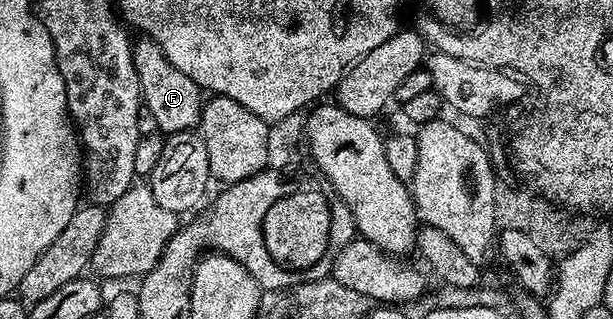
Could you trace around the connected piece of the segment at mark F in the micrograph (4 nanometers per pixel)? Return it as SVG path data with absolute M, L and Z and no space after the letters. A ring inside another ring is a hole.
M139 36L137 40L132 45L132 63L136 67L138 85L142 88L142 103L148 107L148 111L152 111L152 119L156 119L158 132L169 135L197 130L204 104L203 90L192 83L192 79L188 79L184 71L176 71L176 67L168 63L164 51L160 51L152 38Z

